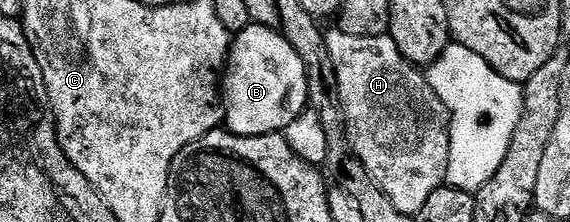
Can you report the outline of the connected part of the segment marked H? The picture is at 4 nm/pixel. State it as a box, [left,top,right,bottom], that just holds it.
[325,28,452,202]

